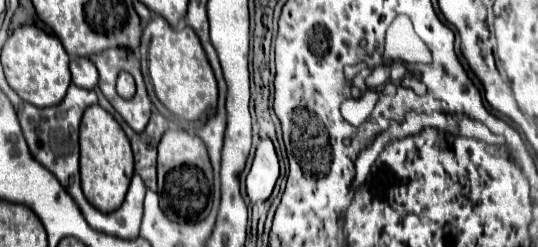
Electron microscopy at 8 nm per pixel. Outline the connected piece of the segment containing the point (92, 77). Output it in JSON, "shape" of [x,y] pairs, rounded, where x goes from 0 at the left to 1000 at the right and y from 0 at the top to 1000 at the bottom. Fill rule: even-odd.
{"shape":[[[134,235],[130,291],[134,291],[134,332],[149,356],[171,364],[182,340],[182,283],[164,235]]]}

